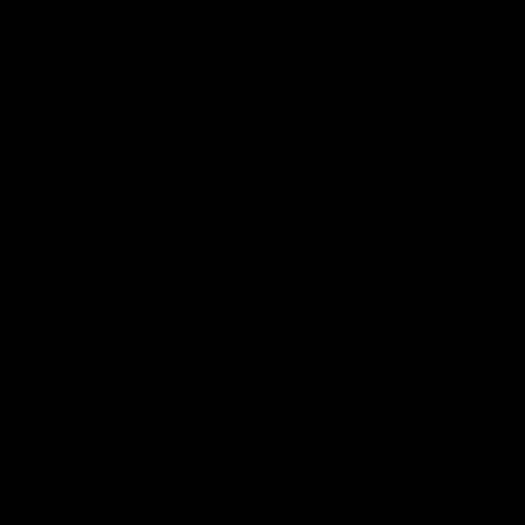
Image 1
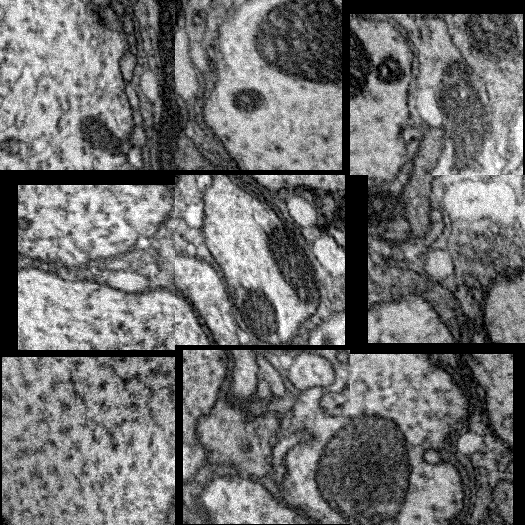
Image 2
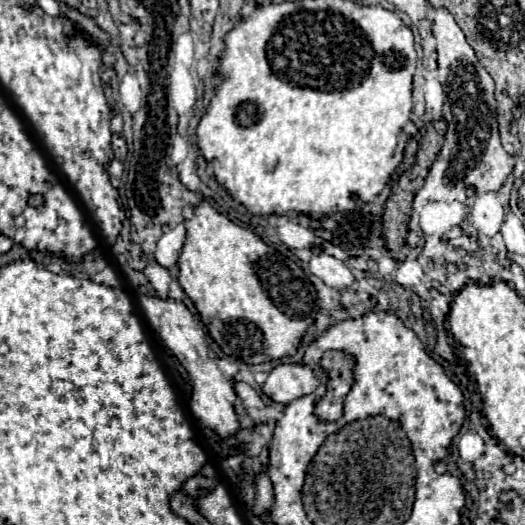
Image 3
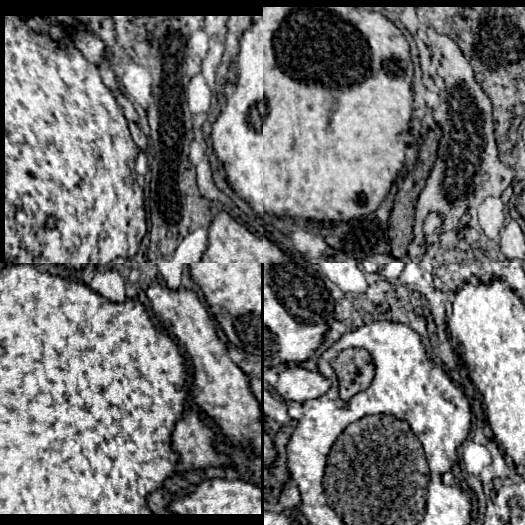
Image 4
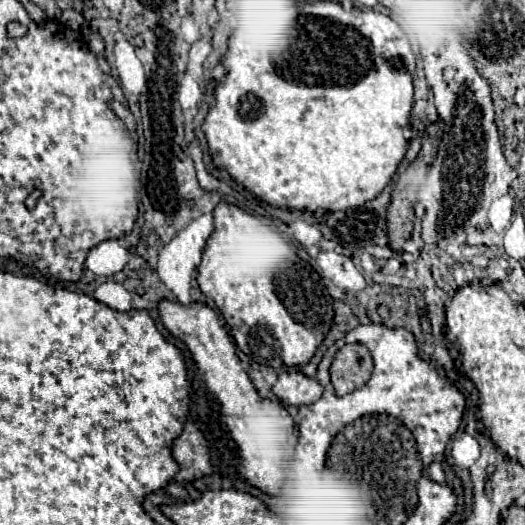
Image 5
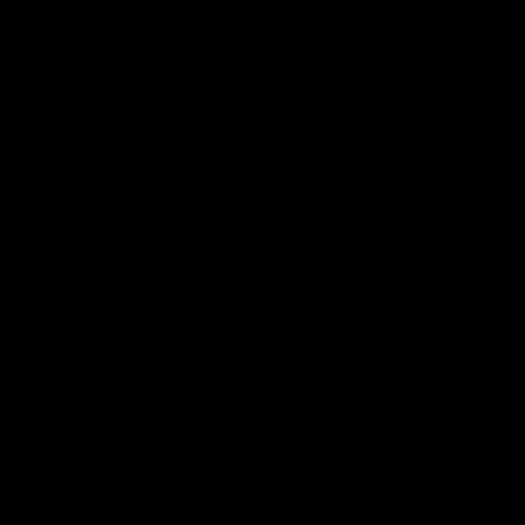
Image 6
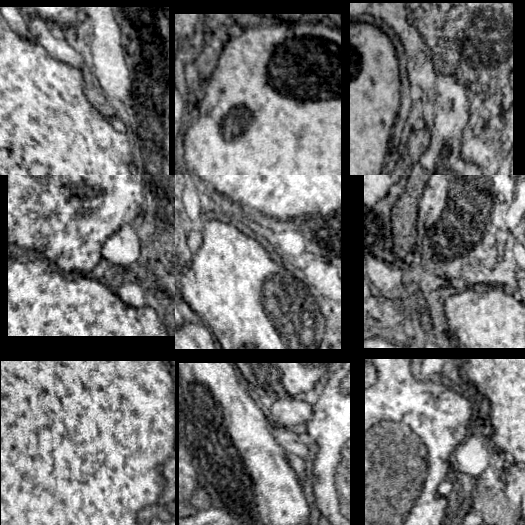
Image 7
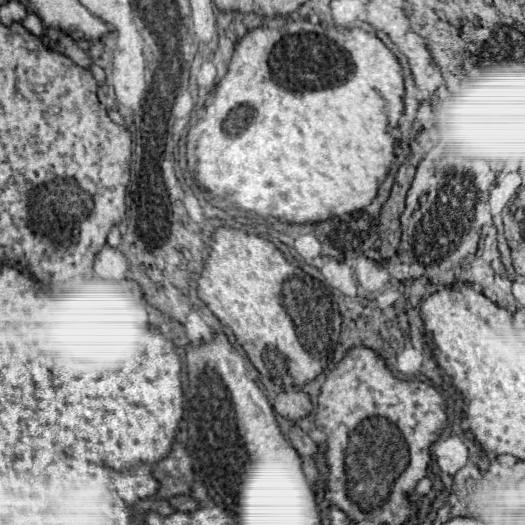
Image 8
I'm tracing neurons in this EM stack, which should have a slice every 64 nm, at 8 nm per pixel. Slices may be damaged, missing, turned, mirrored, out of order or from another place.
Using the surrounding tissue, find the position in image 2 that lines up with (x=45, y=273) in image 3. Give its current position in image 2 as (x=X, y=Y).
(x=51, y=281)

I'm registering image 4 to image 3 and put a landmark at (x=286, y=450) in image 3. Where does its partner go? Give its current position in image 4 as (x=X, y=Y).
(x=303, y=439)

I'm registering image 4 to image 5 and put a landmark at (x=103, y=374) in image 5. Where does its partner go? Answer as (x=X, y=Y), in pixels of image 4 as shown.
(x=102, y=371)

